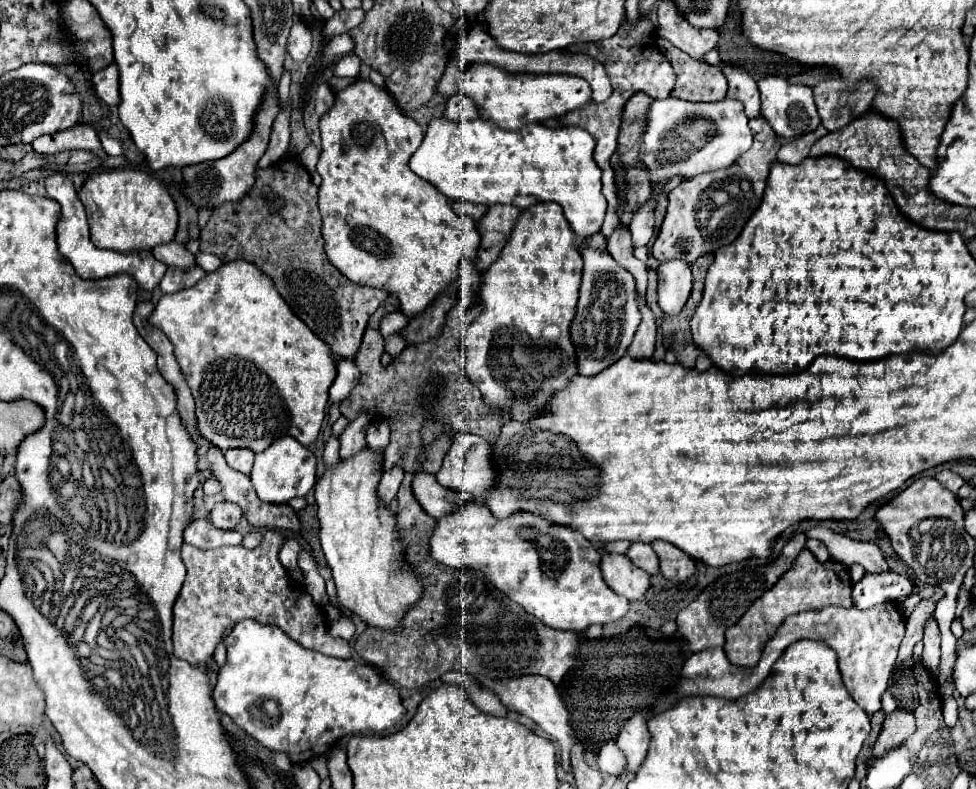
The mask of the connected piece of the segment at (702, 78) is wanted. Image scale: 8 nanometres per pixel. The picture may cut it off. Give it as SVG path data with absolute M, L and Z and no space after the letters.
M661 41L659 47L675 69L677 85L671 97L685 101L721 101L727 93L727 79L719 67L705 61L695 61L681 49L673 47L669 41Z

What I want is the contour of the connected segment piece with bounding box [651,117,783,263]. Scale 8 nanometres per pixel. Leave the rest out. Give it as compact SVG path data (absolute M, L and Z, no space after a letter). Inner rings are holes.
M763 117L749 119L749 129L753 131L753 145L731 167L681 181L679 187L669 193L667 215L651 249L659 263L671 259L693 263L707 253L715 253L717 249L731 245L739 237L749 217L761 205L769 167L777 161L777 151L781 149L783 139L773 133Z

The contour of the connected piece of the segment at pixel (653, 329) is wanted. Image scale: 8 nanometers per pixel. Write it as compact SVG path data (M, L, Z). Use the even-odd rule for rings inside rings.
M639 301L639 311L643 315L641 325L635 333L635 339L627 351L629 357L633 359L651 359L655 351L655 339L657 339L657 325L655 325L655 315L651 309Z

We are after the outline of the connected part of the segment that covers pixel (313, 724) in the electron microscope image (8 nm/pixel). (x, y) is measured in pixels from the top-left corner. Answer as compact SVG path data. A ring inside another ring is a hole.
M241 621L225 637L225 647L227 661L219 669L213 691L217 709L229 715L259 745L289 755L295 765L307 763L313 757L327 753L335 741L349 733L379 733L399 723L405 715L397 687L383 679L371 665L355 659L327 657L319 651L305 649L297 641L289 639L279 627L259 625L257 621Z

